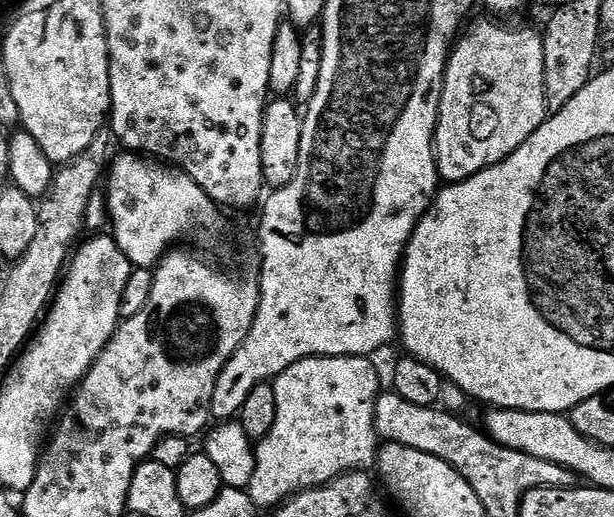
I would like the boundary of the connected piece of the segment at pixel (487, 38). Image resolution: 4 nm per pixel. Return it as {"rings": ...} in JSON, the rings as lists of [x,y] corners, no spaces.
{"rings":[[[492,21],[496,22],[478,22],[470,31],[467,29],[455,41],[450,52],[450,59],[446,62],[446,75],[442,85],[440,108],[438,109],[438,123],[434,129],[434,159],[438,165],[439,179],[446,184],[462,182],[466,178],[476,176],[482,170],[487,170],[490,166],[500,164],[509,154],[516,152],[516,148],[523,146],[541,128],[542,123],[548,117],[546,93],[544,92],[544,44],[542,43],[542,34],[534,30],[513,30],[510,26],[501,26],[501,21]]]}

